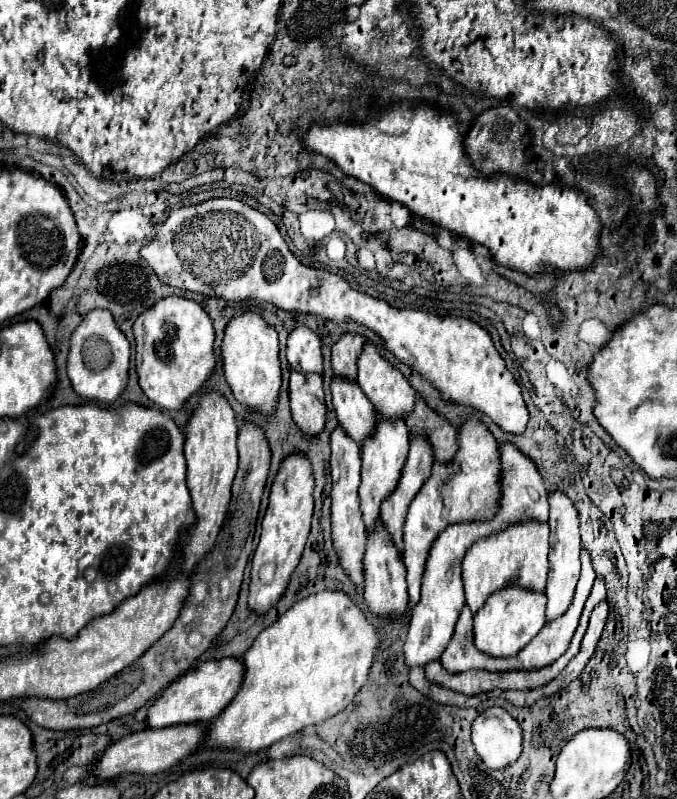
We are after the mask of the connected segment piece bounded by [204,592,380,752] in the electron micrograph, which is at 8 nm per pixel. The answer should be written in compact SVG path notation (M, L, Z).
M318 592L298 600L274 624L264 628L244 654L246 672L242 686L224 712L208 722L208 742L204 742L204 748L256 752L342 712L354 700L354 694L364 686L378 646L380 642L376 628L366 620L348 594Z

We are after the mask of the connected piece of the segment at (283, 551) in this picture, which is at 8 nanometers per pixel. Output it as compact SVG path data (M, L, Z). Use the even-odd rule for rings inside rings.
M302 454L288 456L282 462L282 466L276 474L276 480L272 484L268 510L266 510L266 516L262 520L260 542L258 542L254 558L252 558L248 608L256 616L264 616L270 608L274 608L278 604L278 600L282 598L282 594L288 588L288 582L290 582L294 568L300 562L304 544L306 544L308 534L310 534L310 520L312 520L312 510L314 510L312 490L314 490L314 476L312 476L310 462ZM268 562L276 564L276 574L274 574L274 580L270 584L262 584L262 580L258 578L258 572Z

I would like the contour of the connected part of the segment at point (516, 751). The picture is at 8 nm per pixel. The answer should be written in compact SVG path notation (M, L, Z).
M488 708L472 722L472 744L480 760L494 770L512 764L522 752L522 730L504 708Z

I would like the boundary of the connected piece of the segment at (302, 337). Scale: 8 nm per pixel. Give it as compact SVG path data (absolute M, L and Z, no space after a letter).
M298 326L288 336L286 358L296 372L324 372L324 358L320 336L308 330L306 326Z

